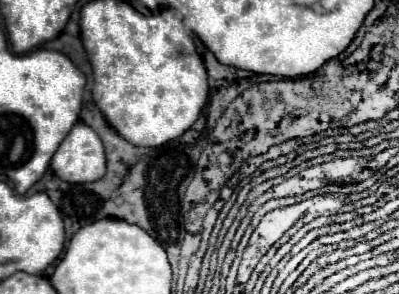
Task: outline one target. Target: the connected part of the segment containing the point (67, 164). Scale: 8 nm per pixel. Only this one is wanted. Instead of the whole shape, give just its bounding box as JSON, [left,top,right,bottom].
[50,121,106,183]

